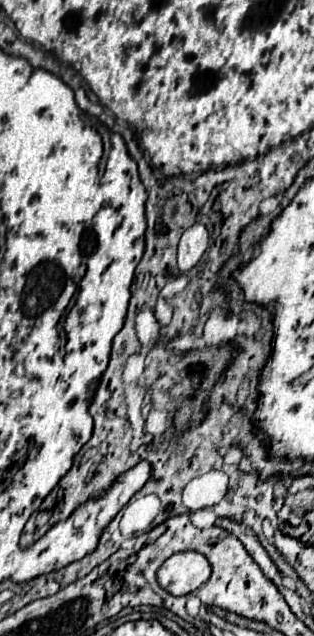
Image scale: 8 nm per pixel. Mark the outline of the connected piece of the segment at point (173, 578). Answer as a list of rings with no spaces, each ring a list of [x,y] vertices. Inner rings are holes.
[[[197,551],[175,553],[157,571],[159,585],[171,595],[189,595],[207,583],[209,577],[211,565],[207,557]]]

